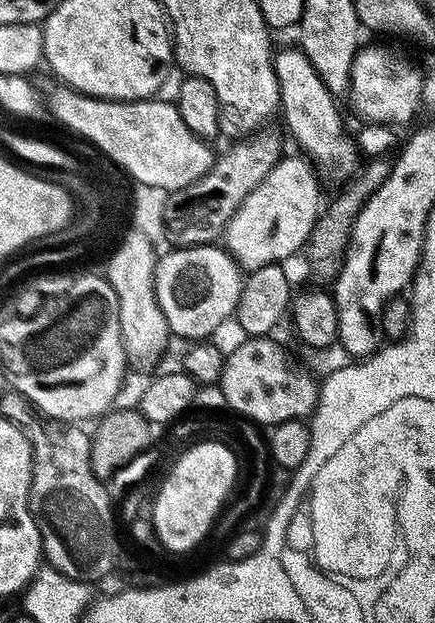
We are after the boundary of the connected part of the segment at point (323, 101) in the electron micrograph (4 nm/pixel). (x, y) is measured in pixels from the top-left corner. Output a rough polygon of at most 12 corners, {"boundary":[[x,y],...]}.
{"boundary":[[298,46],[276,50],[281,116],[320,176],[350,179],[356,140]]}

